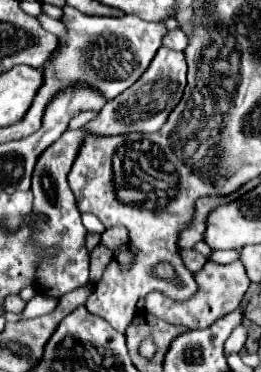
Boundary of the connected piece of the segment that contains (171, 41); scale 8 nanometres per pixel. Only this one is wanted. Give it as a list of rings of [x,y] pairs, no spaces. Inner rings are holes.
[[[181,29],[167,31],[167,35],[163,39],[163,45],[169,47],[169,49],[173,49],[173,51],[183,51],[187,47],[187,35]]]

